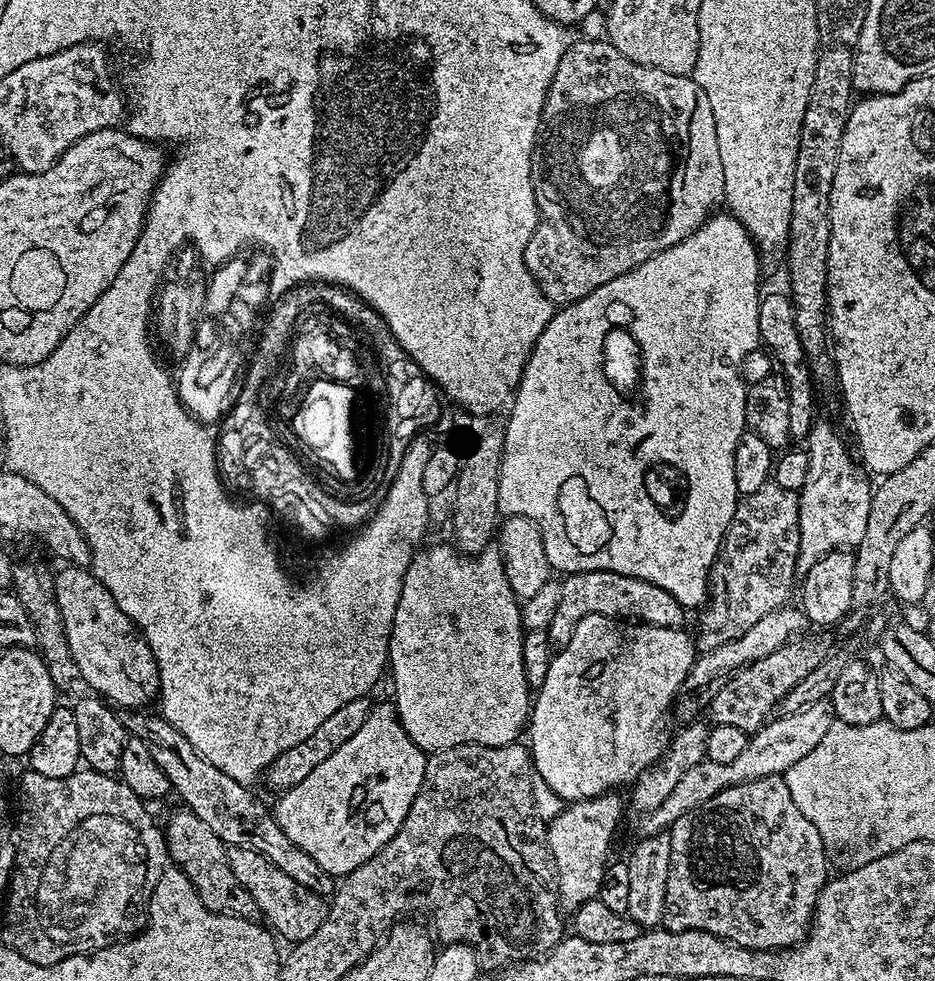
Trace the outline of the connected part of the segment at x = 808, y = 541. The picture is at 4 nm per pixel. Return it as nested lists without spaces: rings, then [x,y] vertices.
[[[831,451],[824,460],[825,464],[820,464],[817,468],[815,465],[808,483],[798,493],[800,553],[796,566],[801,573],[807,573],[831,552],[855,550],[863,542],[873,489],[860,484],[860,476],[849,456],[847,451]]]

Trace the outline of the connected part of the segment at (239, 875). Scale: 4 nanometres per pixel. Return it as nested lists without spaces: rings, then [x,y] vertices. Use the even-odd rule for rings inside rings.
[[[235,846],[228,848],[228,861],[236,884],[244,887],[243,891],[257,904],[259,915],[277,937],[285,936],[291,942],[299,942],[310,938],[322,926],[326,915],[325,897],[294,882],[291,871],[279,869],[271,860],[254,850]]]

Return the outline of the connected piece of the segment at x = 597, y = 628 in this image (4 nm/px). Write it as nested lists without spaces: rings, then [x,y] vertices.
[[[590,614],[586,618],[582,618],[582,622],[578,622],[578,626],[574,626],[574,634],[570,638],[570,642],[566,642],[566,646],[553,655],[550,670],[546,670],[546,682],[542,682],[542,686],[535,693],[534,703],[530,708],[530,732],[532,728],[530,751],[535,773],[540,774],[550,789],[554,790],[554,793],[558,794],[563,801],[590,799],[592,796],[602,796],[609,790],[616,790],[619,784],[631,785],[636,777],[642,775],[651,764],[660,759],[666,744],[665,741],[660,741],[656,727],[659,726],[660,719],[664,715],[666,717],[669,715],[676,693],[680,691],[683,680],[698,657],[693,637],[691,635],[688,637],[684,631],[683,627],[667,628],[639,622],[621,622],[611,616]]]

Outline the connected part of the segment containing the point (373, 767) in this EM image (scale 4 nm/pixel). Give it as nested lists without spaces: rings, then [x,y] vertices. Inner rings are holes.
[[[391,703],[380,704],[377,708],[375,705],[350,742],[342,742],[342,746],[338,746],[326,762],[310,770],[310,775],[302,778],[298,786],[277,799],[280,801],[274,808],[276,822],[286,832],[290,842],[314,858],[322,871],[333,878],[343,878],[362,866],[362,862],[369,860],[383,844],[390,842],[390,838],[394,838],[422,786],[425,763],[424,749],[415,744],[410,734],[406,734],[395,707]]]

